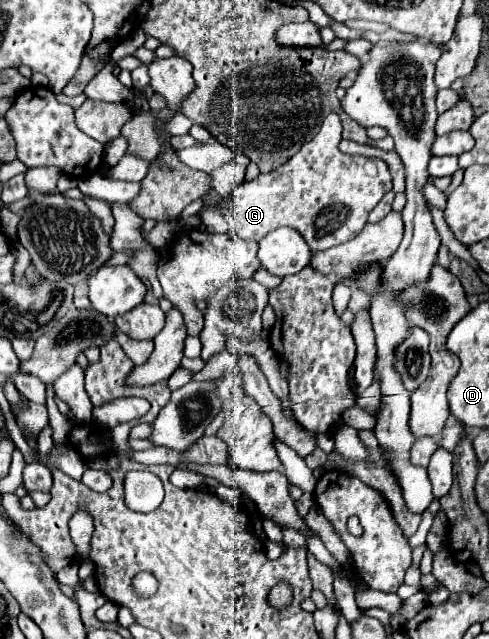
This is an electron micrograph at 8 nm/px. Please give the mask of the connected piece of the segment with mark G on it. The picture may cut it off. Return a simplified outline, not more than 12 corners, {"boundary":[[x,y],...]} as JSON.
{"boundary":[[342,125],[218,205],[260,241],[296,229],[312,249],[354,239],[392,189],[382,159],[344,155]]}

